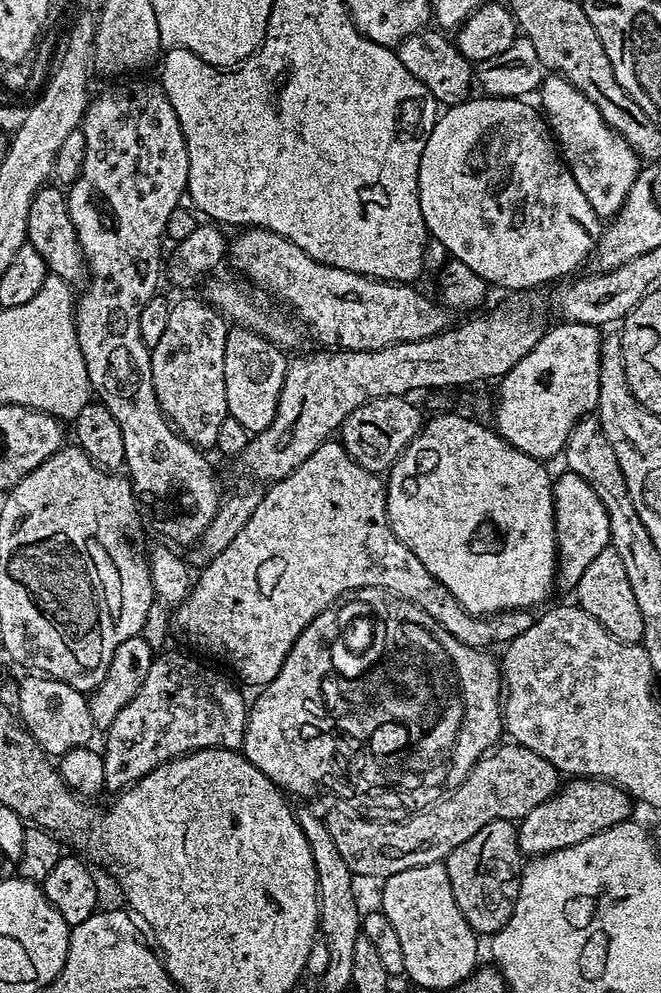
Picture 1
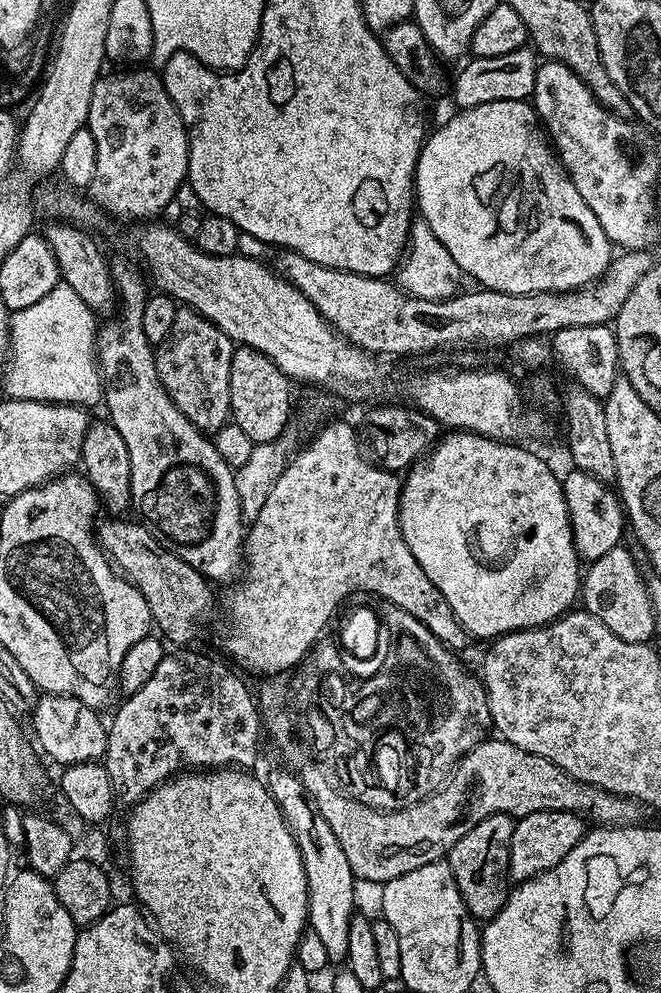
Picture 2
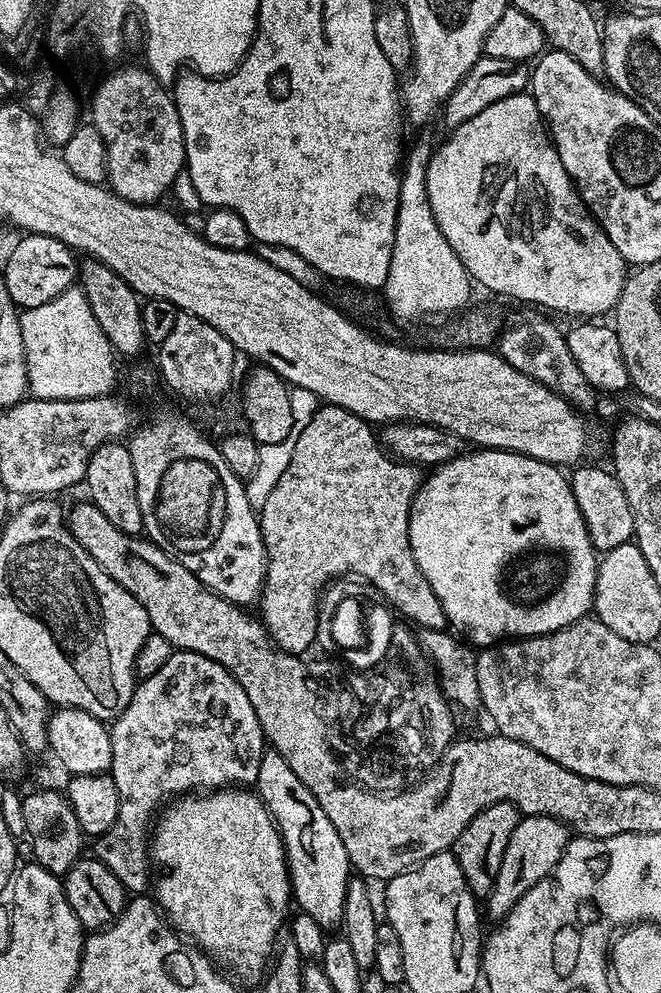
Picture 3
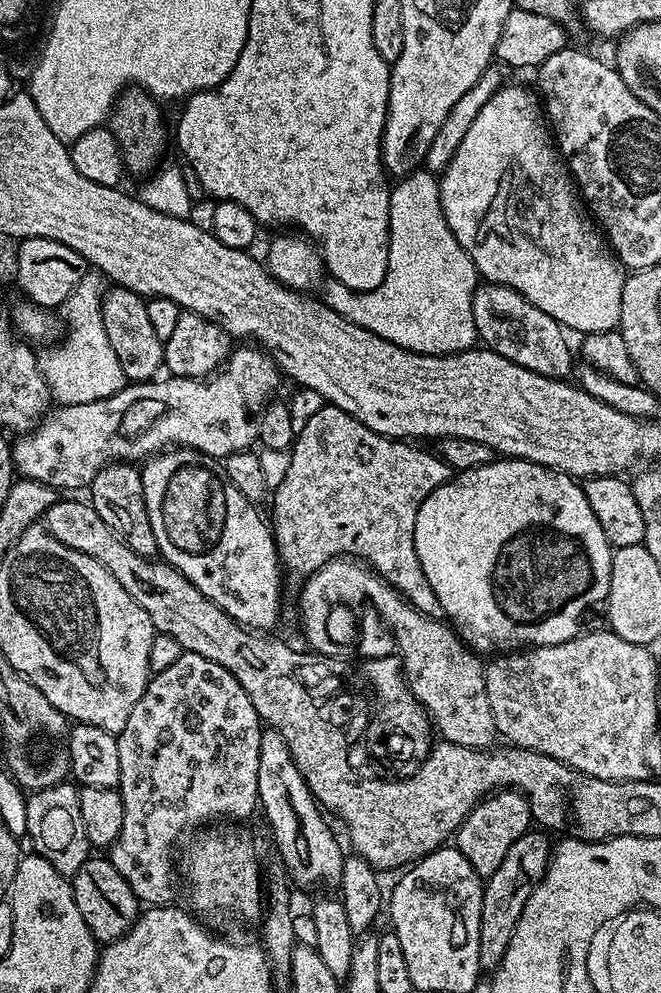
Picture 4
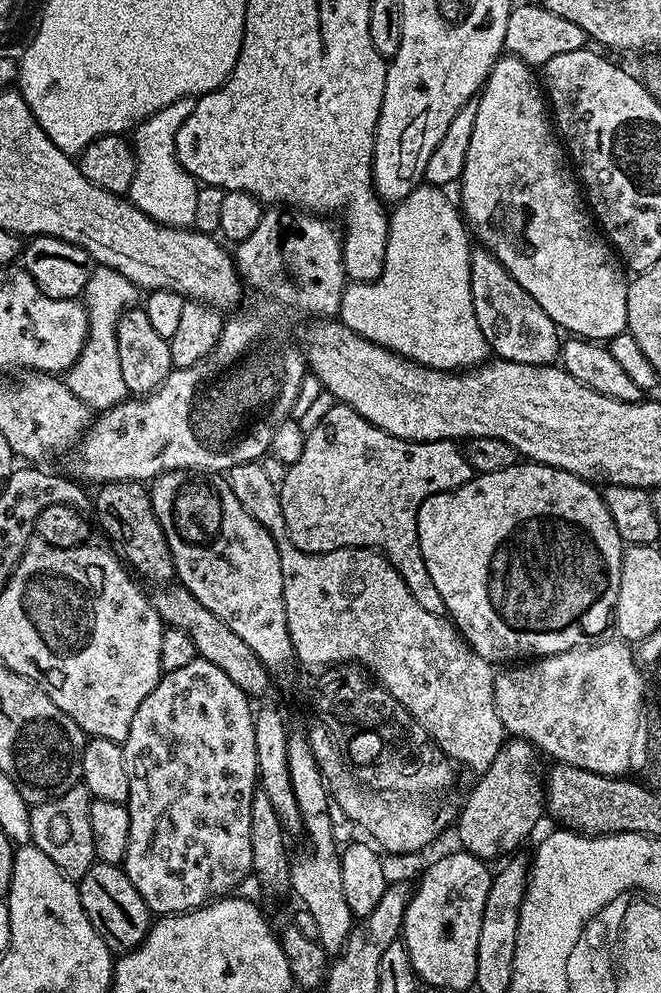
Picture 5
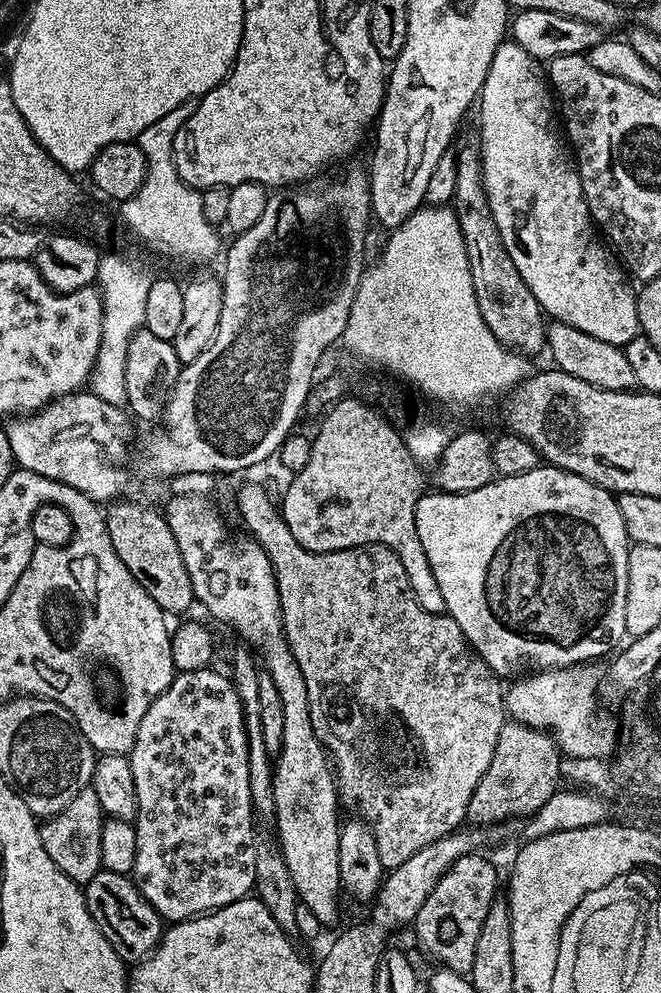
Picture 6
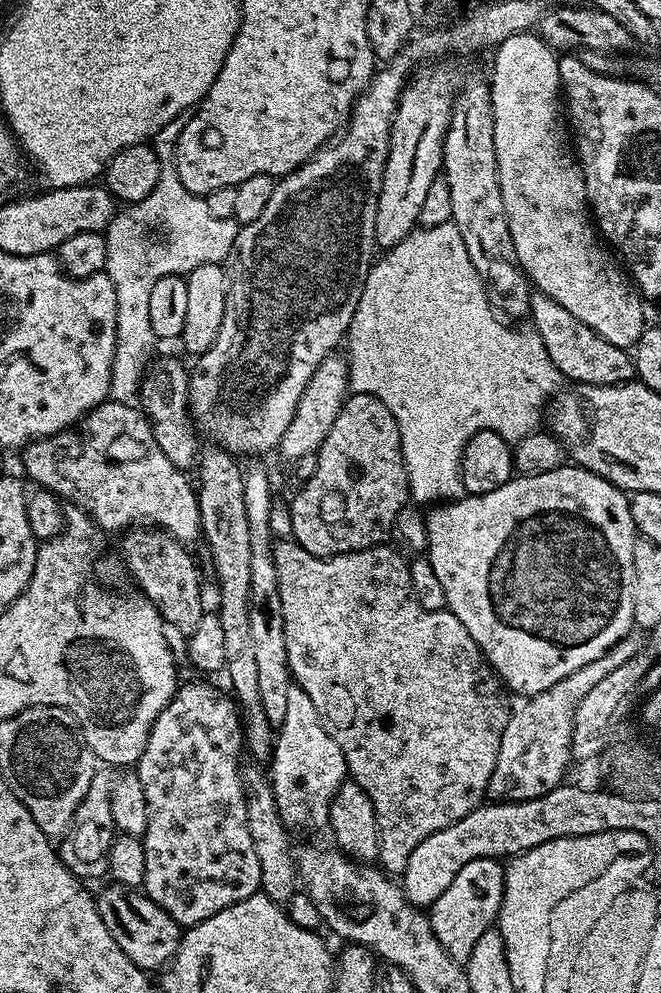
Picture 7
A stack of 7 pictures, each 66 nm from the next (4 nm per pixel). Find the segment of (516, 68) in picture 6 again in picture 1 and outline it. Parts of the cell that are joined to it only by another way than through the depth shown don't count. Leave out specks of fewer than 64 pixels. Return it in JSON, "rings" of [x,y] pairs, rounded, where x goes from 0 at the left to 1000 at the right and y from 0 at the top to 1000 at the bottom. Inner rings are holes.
{"rings":[[[710,99],[697,105],[685,105],[676,111],[664,114],[657,131],[644,143],[644,151],[638,151],[638,163],[632,171],[632,191],[635,192],[635,206],[638,220],[648,229],[648,237],[660,242],[679,255],[682,261],[699,264],[717,272],[740,288],[750,286],[756,290],[811,290],[815,286],[829,286],[834,282],[847,282],[852,278],[864,279],[877,265],[888,263],[897,257],[911,233],[909,219],[887,203],[887,195],[874,191],[874,183],[862,175],[853,158],[844,152],[844,146],[818,114],[809,108],[793,105],[791,100]]]}

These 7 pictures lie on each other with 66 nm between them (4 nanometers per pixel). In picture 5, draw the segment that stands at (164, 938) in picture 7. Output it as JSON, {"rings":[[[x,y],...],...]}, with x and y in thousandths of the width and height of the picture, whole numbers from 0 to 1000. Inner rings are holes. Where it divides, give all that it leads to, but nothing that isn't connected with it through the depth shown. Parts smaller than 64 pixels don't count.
{"rings":[[[147,868],[124,880],[118,888],[121,911],[142,937],[171,960],[186,961],[207,955],[221,945],[227,934],[227,919],[215,900],[203,896],[203,888],[191,884],[182,870]]]}

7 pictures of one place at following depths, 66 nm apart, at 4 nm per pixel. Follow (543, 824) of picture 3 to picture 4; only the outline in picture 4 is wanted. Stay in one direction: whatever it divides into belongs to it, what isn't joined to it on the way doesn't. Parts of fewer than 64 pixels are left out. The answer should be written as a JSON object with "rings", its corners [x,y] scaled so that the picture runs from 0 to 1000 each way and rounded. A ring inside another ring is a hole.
{"rings":[[[800,836],[766,856],[766,864],[759,864],[759,872],[737,883],[729,900],[729,924],[723,928],[723,965],[728,976],[734,980],[749,980],[766,961],[766,953],[772,953],[772,945],[784,933],[784,924],[790,924],[790,916],[796,916],[796,908],[809,896],[823,879],[829,877],[829,868],[835,864],[837,851],[821,842],[821,837]]]}

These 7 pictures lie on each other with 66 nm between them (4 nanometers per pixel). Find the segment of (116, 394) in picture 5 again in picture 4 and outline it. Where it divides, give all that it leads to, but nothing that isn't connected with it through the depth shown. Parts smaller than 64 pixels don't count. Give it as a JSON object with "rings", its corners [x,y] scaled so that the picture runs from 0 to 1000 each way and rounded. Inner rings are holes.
{"rings":[[[136,272],[127,277],[124,284],[112,288],[112,296],[106,296],[94,308],[97,322],[103,325],[97,343],[59,360],[61,375],[73,386],[77,402],[86,408],[148,405],[179,397],[179,393],[189,389],[185,365],[179,365],[166,340],[160,340],[160,328],[154,328],[151,300],[159,290],[160,282],[153,275]]]}

